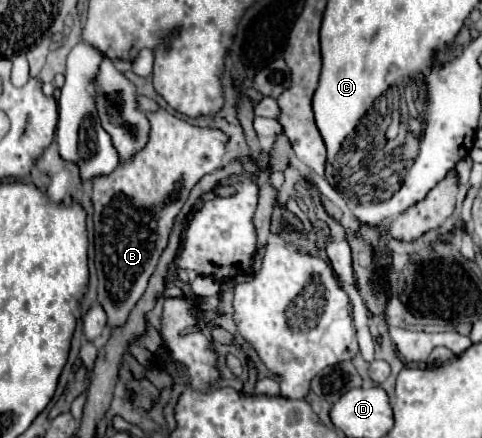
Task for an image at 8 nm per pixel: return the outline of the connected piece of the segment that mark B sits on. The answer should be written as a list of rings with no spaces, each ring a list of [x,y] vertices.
[[[158,107],[158,111],[154,113],[146,113],[148,121],[150,121],[150,139],[148,143],[144,145],[144,149],[140,149],[138,153],[134,153],[134,157],[130,157],[130,161],[122,161],[114,173],[106,175],[106,177],[98,177],[94,179],[94,185],[92,185],[92,207],[94,207],[94,247],[96,247],[96,271],[98,271],[98,303],[104,307],[106,315],[108,315],[108,325],[110,327],[118,327],[118,325],[124,325],[132,307],[136,305],[136,301],[142,297],[142,293],[146,291],[146,285],[148,285],[148,279],[150,275],[154,273],[156,269],[156,263],[164,251],[164,247],[168,245],[168,235],[172,231],[172,225],[174,225],[174,219],[176,215],[180,213],[182,205],[186,203],[188,199],[188,193],[190,189],[206,175],[206,173],[212,173],[216,171],[220,165],[222,165],[222,157],[226,153],[226,143],[228,143],[228,135],[220,129],[212,129],[212,127],[196,127],[196,125],[190,125],[188,121],[184,119],[178,119],[174,117],[172,113],[168,113],[164,107]]]

